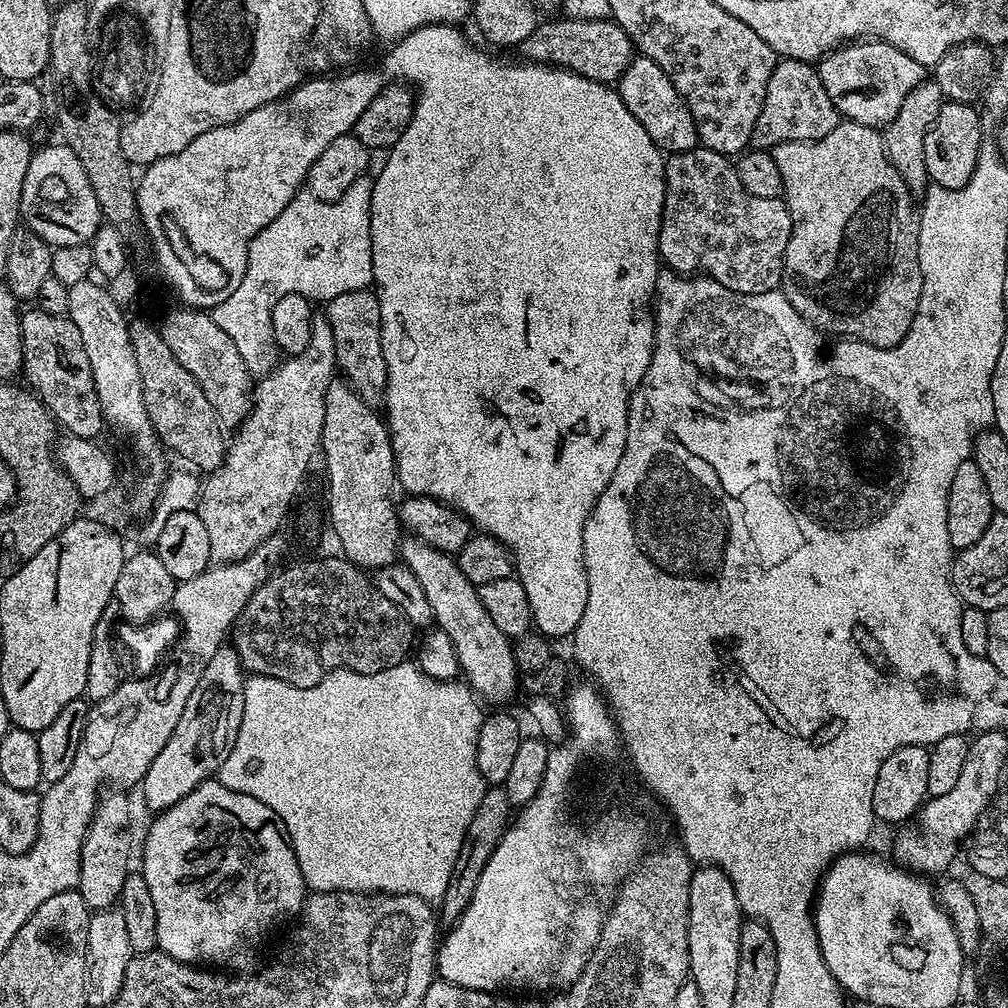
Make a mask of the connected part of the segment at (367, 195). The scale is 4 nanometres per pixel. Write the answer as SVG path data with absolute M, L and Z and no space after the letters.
M367 175L359 176L337 200L319 200L312 192L301 190L290 206L250 242L246 274L238 290L226 302L215 305L210 315L234 338L234 346L238 346L238 354L242 354L242 362L246 362L253 377L259 378L274 367L272 311L278 298L302 294L309 298L321 296L321 301L327 302L338 294L372 284L371 197L372 180Z

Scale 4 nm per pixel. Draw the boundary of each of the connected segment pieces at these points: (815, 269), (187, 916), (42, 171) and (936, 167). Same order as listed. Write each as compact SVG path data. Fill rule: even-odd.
M841 119L840 125L826 138L807 140L806 142L786 142L771 149L774 162L778 164L778 171L782 174L784 190L782 199L788 205L792 229L790 230L790 242L786 242L786 254L784 255L784 273L780 279L784 297L798 310L798 314L806 323L812 325L817 332L827 334L832 338L847 338L849 341L866 342L870 346L881 350L891 350L902 342L902 338L909 336L914 322L914 314L920 311L920 299L922 298L922 270L920 269L920 214L914 194L902 182L902 174L894 170L894 166L884 153L884 138L877 129L870 126L862 126L853 120Z
M219 779L203 780L198 787L190 790L186 798L174 802L174 806L165 808L155 817L156 821L148 828L144 836L144 865L142 871L146 878L146 886L150 886L150 898L154 901L154 910L158 918L158 938L156 948L183 964L193 966L220 966L216 964L229 964L229 969L240 970L247 960L256 956L256 947L268 936L271 928L279 926L283 920L291 916L299 917L306 899L306 885L302 878L302 870L288 841L288 834L284 830L284 823L277 816L273 816L270 806L266 802L258 802L258 798L250 798L250 794L238 794L238 790L230 790L222 786Z
M57 142L57 144L48 144L45 148L37 147L33 151L30 166L26 166L26 182L22 182L20 215L23 223L52 248L91 245L94 234L98 233L102 225L98 198L94 198L94 186L90 186L90 178L86 178L86 170L82 170L78 154L74 154L74 150L70 150L67 144Z
M947 101L938 110L938 118L926 134L926 170L932 184L946 190L958 190L970 182L974 166L980 161L980 141L986 133L980 127L980 113L971 103Z

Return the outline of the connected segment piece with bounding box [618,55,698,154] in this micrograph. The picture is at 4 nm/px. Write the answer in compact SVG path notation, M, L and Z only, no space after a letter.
M637 55L626 66L618 81L618 91L626 110L642 122L642 130L650 134L650 138L660 149L661 153L688 152L697 147L696 127L690 110L684 104L684 100L674 90L670 78L662 74L662 70L649 56Z

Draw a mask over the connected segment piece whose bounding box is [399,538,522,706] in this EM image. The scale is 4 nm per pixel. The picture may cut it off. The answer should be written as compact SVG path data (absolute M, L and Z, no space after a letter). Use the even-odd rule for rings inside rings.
M401 539L399 559L414 570L414 578L418 578L422 590L426 590L435 627L454 642L454 654L468 687L481 701L489 700L492 706L507 705L504 704L507 700L515 698L522 676L516 666L513 641L502 634L490 619L490 614L486 614L486 606L482 606L480 601L479 587L462 574L459 563L449 553L440 552L418 539Z

